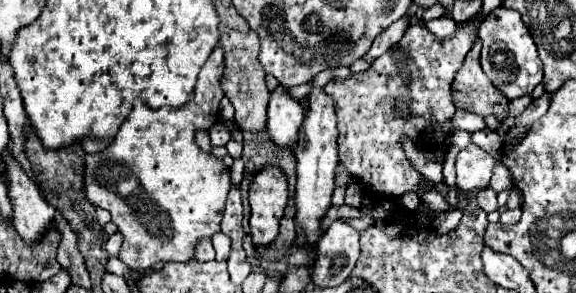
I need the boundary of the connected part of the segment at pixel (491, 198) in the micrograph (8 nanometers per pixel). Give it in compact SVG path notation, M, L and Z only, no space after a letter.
M491 187L479 191L477 195L477 203L486 213L491 213L499 208L497 193L495 193Z

